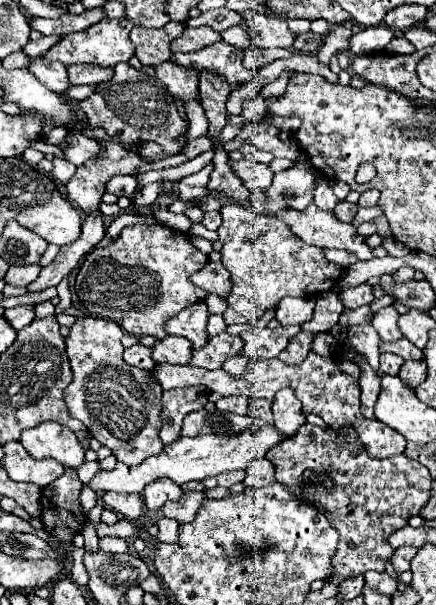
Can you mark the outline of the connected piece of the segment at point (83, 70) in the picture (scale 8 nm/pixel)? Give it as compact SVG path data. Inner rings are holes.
M80 64L68 66L68 76L74 86L78 84L102 84L114 76L112 68L102 68L98 64Z

